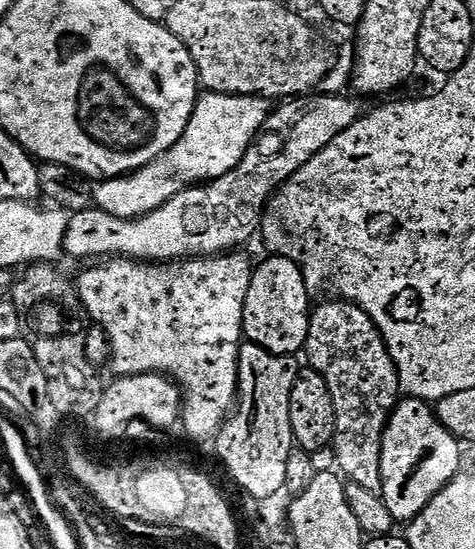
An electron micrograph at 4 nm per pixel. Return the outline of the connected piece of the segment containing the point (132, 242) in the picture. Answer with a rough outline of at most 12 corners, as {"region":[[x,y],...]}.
{"region":[[346,93],[276,105],[237,166],[140,218],[70,215],[75,258],[234,251],[357,121]]}

